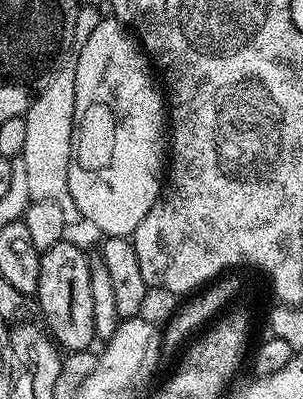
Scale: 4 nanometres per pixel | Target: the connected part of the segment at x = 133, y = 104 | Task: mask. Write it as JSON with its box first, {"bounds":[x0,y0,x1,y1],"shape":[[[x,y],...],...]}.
{"bounds":[68,16,166,238],"shape":[[[105,16],[94,27],[90,39],[86,39],[86,47],[82,47],[75,54],[74,68],[76,70],[76,102],[74,103],[74,127],[72,128],[72,155],[73,160],[68,168],[68,182],[70,183],[70,195],[74,195],[74,203],[78,207],[81,218],[89,221],[96,229],[101,229],[104,237],[131,238],[132,232],[146,219],[150,207],[160,197],[162,182],[166,177],[166,97],[161,86],[152,82],[153,66],[148,60],[148,54],[144,52],[139,41],[136,40],[131,29],[116,20],[115,16]]]}

